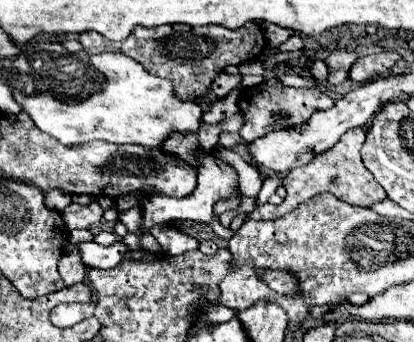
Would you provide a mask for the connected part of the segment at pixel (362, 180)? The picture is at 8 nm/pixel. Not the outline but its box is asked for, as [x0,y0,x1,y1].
[245,127,387,221]

